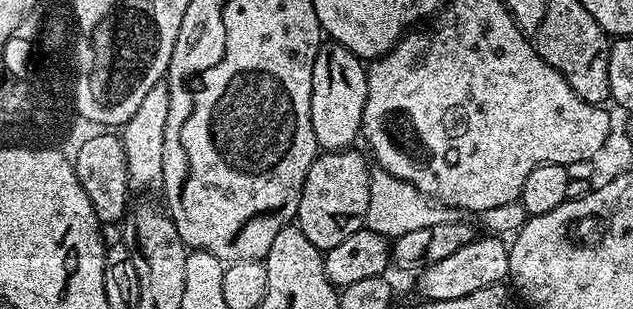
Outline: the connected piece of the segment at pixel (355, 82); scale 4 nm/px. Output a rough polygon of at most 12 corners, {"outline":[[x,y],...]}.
{"outline":[[328,40],[314,60],[310,116],[321,151],[361,137],[368,71]]}

